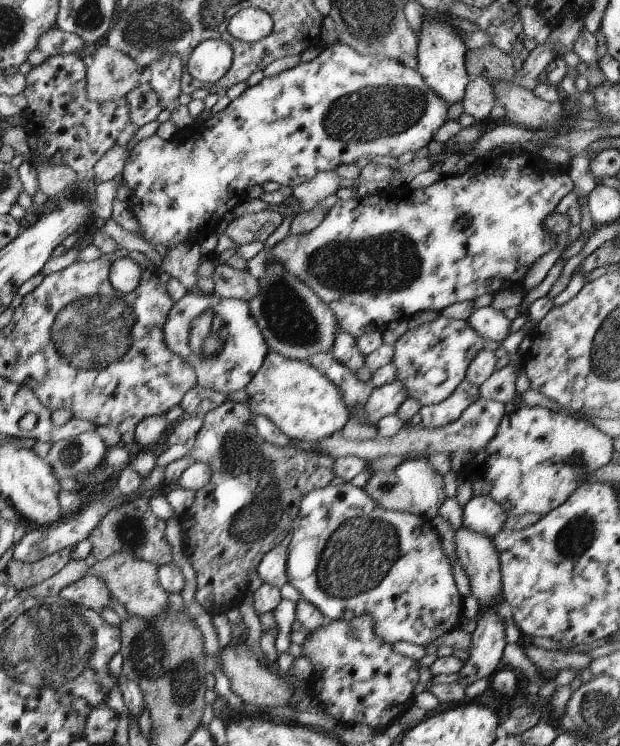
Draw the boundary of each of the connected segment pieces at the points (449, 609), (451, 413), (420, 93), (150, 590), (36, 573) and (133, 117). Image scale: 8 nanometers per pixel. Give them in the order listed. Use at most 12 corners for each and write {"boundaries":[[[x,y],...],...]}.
{"boundaries":[[[308,492],[286,582],[427,646],[462,599],[430,516]],[[461,380],[437,404],[421,405],[421,427],[455,422],[479,388]],[[322,46],[121,171],[146,243],[199,244],[247,188],[417,152],[447,104]],[[121,552],[88,568],[127,616],[170,610],[157,567]],[[65,547],[33,563],[9,559],[3,569],[16,591],[31,588],[70,559]],[[147,80],[128,92],[129,120],[137,127],[162,110]]]}

